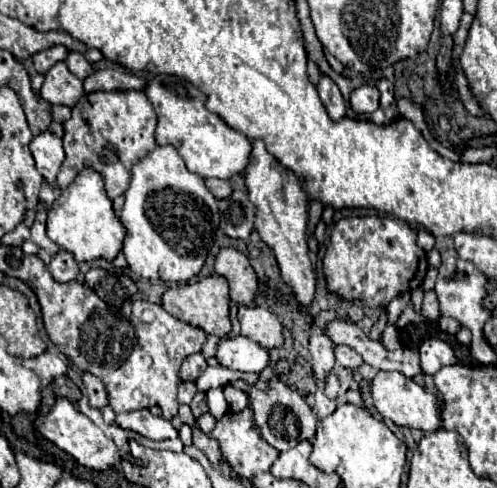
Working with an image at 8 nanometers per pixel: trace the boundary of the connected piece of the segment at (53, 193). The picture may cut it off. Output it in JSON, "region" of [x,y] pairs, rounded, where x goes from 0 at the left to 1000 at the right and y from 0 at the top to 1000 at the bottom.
{"region":[[[89,373],[85,385],[80,385],[80,414],[89,414],[93,422],[101,422],[113,406],[117,406],[117,389],[109,389],[97,373]]]}

